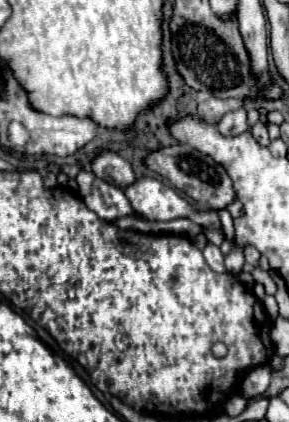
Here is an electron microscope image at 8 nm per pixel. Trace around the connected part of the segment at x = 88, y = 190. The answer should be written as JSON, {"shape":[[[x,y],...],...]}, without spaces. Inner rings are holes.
{"shape":[[[79,172],[77,184],[87,208],[91,208],[101,220],[113,222],[123,216],[137,216],[123,190],[97,178],[93,172]]]}

